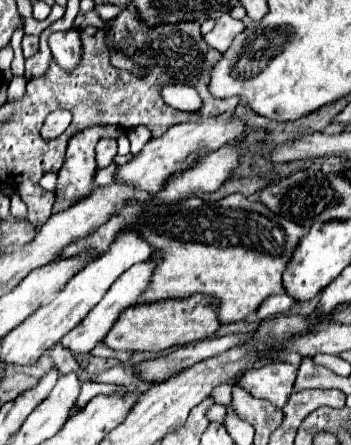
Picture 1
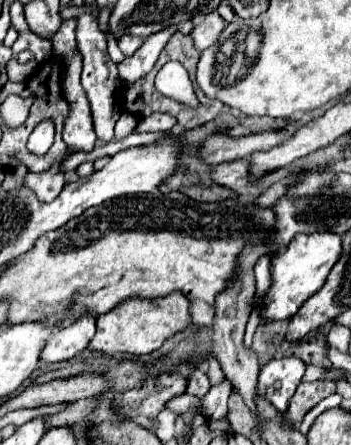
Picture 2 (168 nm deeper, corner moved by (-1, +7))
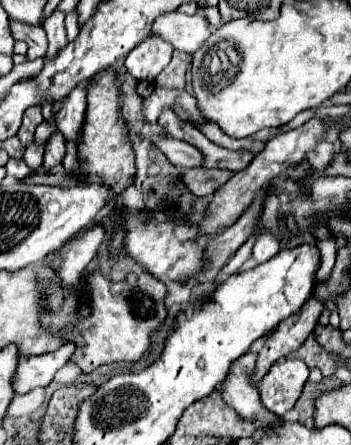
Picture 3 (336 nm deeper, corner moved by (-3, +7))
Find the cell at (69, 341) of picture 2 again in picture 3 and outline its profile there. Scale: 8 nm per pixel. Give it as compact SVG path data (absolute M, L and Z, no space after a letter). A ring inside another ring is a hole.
M62 345L52 353L22 359L20 365L16 367L16 377L12 377L14 395L26 395L36 387L42 389L48 387L50 381L54 379L54 373L68 363L68 357L72 353L74 353L74 345Z

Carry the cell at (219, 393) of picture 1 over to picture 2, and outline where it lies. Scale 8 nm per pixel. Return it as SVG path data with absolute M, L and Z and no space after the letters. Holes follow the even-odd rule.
M194 367L190 377L188 377L188 385L186 385L186 391L190 395L198 395L198 397L204 397L208 391L210 391L210 381L206 377L206 371L202 367Z

